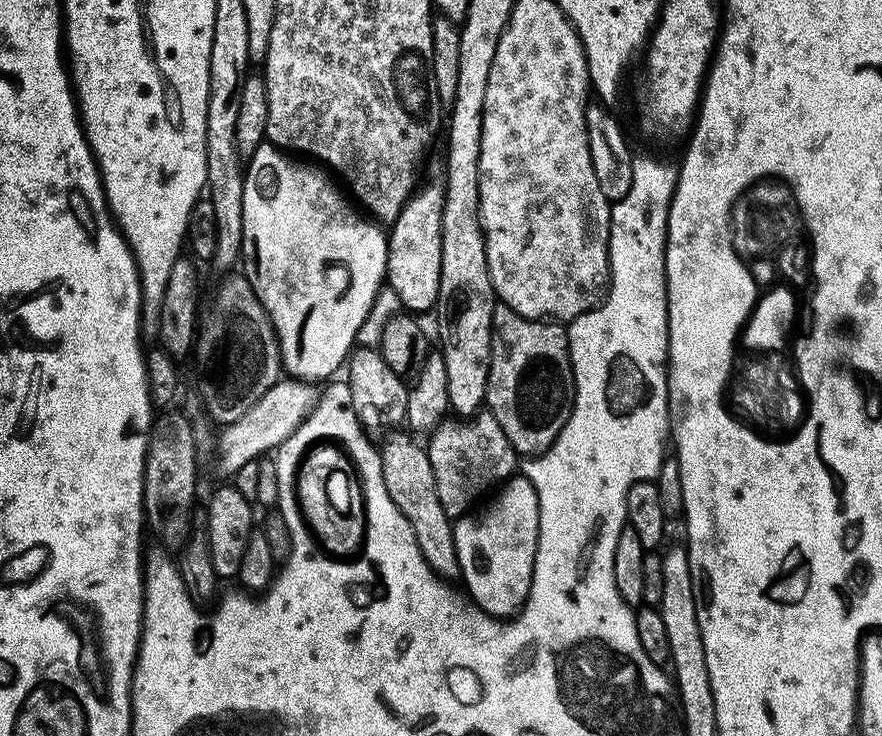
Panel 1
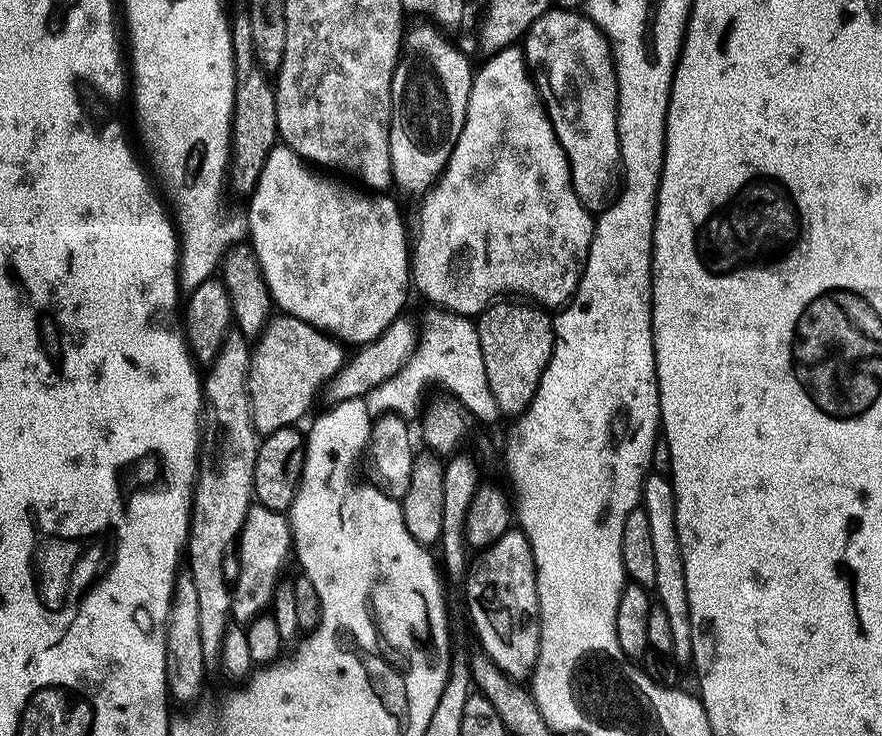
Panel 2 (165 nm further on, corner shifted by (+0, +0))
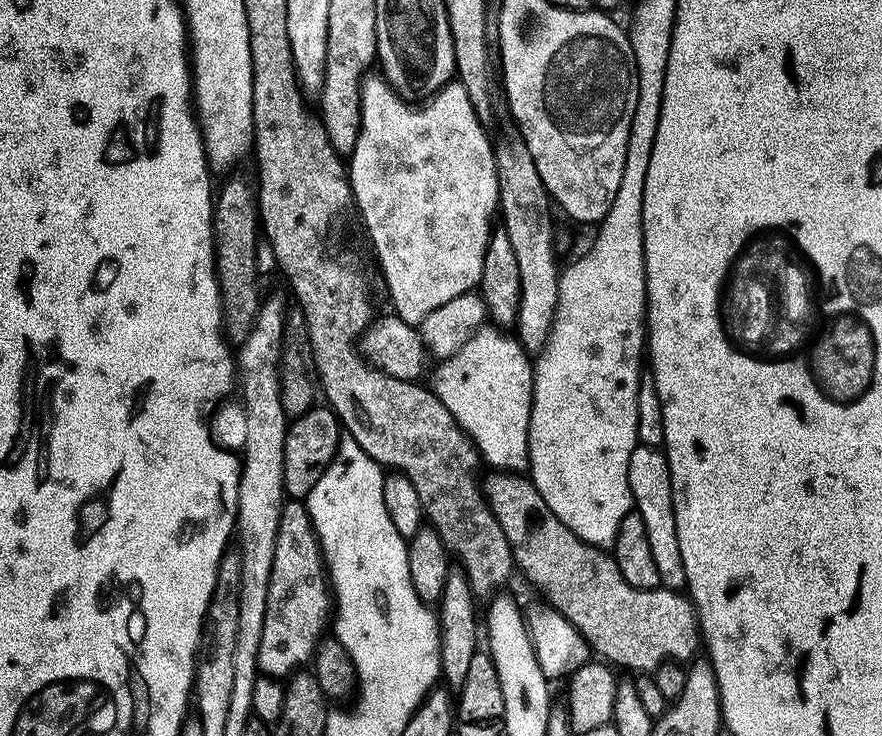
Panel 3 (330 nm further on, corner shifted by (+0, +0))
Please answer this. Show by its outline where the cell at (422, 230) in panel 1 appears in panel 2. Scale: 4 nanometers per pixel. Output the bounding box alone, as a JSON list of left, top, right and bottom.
[390,22,474,194]

